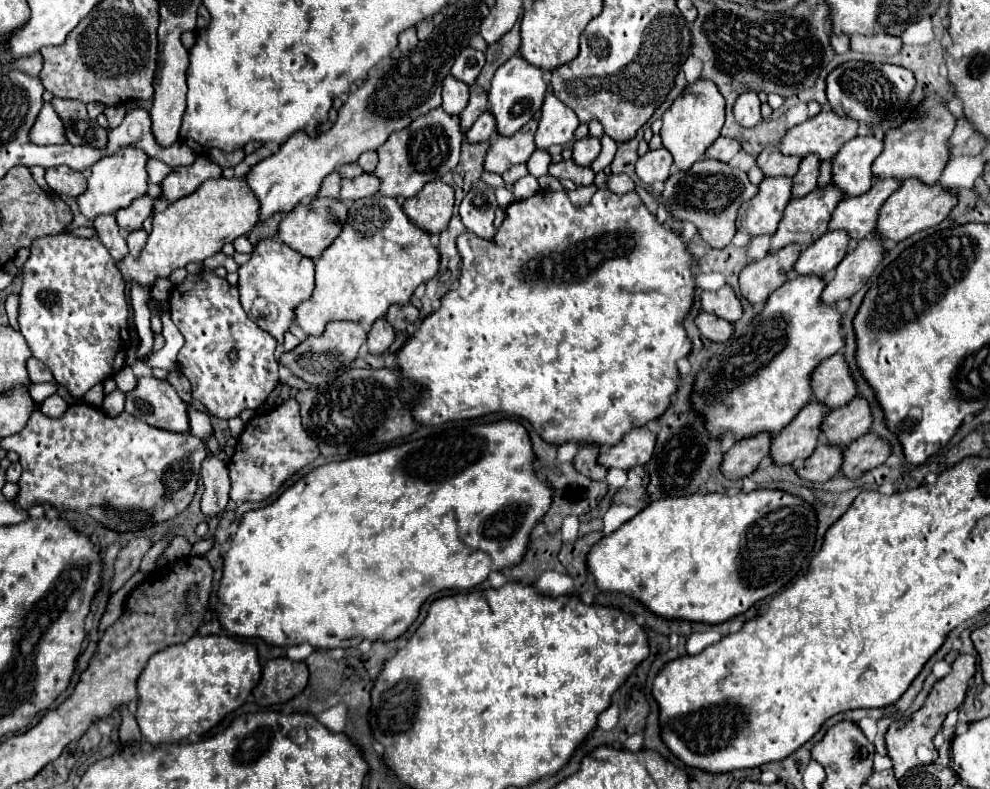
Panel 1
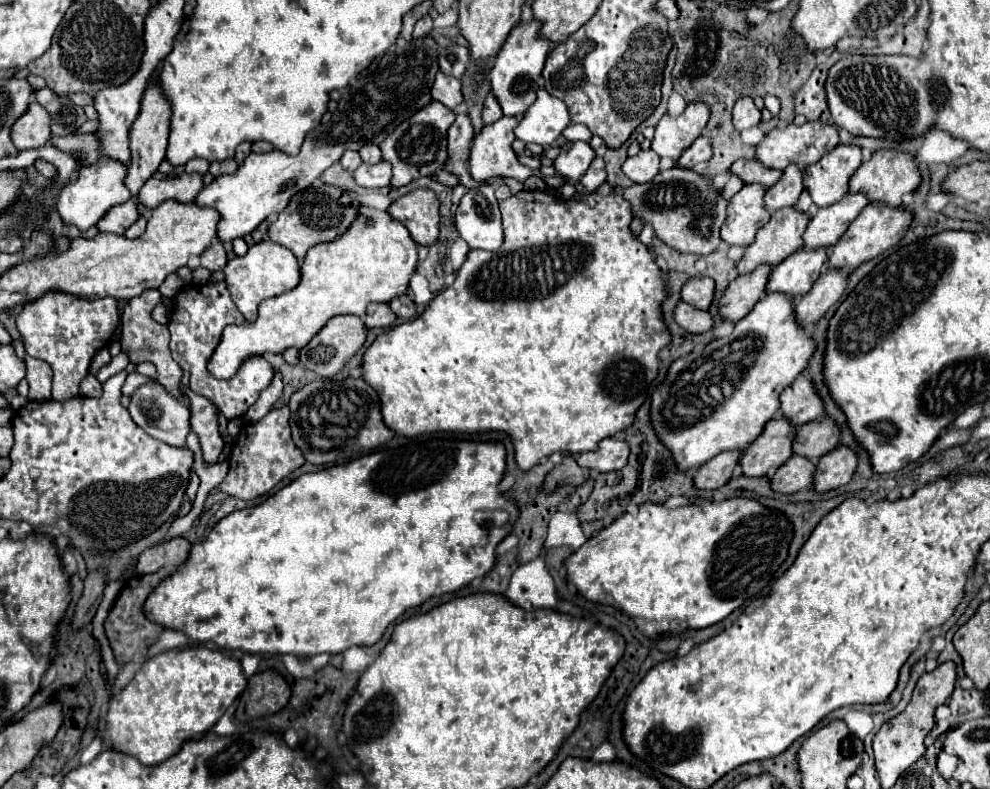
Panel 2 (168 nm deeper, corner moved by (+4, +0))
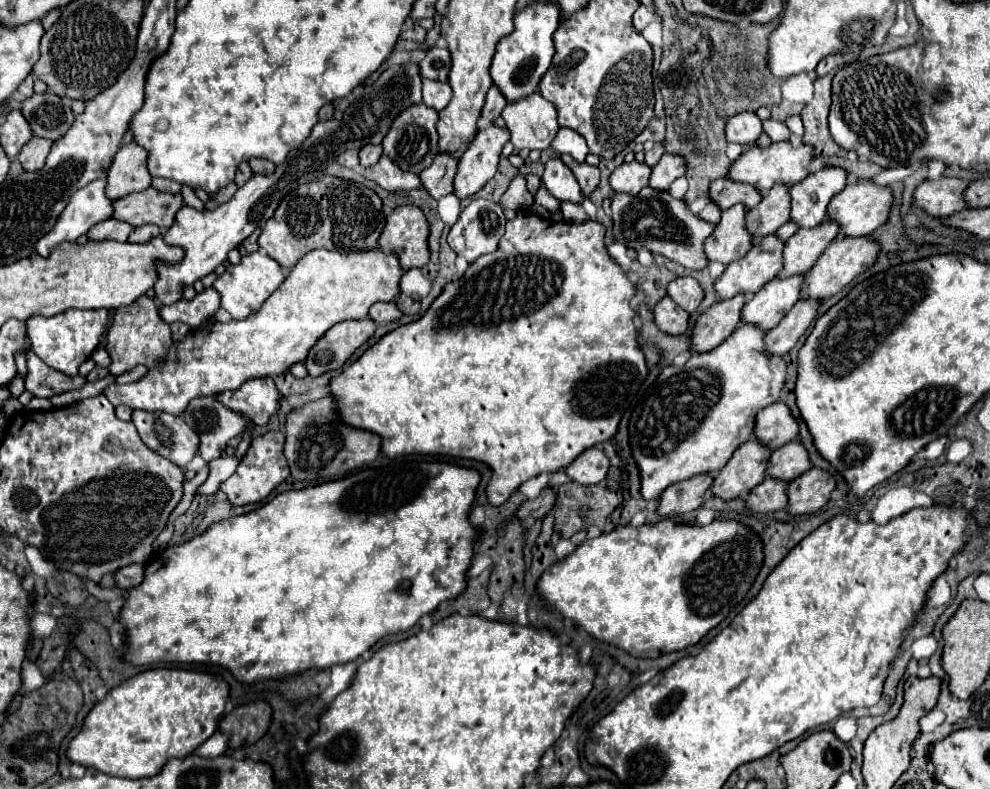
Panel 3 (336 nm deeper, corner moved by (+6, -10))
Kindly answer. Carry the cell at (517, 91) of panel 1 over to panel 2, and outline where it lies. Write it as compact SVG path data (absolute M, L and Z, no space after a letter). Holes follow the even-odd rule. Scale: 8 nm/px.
M536 21L514 27L496 57L492 71L488 73L492 93L496 95L500 107L502 107L502 113L506 117L524 115L536 99L538 81L540 81L540 75L544 69L546 55L550 51L550 43L546 43L544 39L538 39L538 29L540 29L540 23L536 23Z

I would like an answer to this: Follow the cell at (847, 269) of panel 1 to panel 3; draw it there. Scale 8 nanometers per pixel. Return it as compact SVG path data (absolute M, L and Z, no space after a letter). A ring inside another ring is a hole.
M796 301L796 305L784 315L784 319L766 333L766 351L778 357L786 355L816 319L816 309L818 301Z

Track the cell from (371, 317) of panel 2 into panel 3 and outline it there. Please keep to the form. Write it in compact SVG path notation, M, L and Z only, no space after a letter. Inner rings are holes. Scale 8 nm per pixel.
M378 301L378 303L374 303L374 305L370 307L370 317L372 317L376 323L384 325L384 323L394 323L394 321L398 321L398 319L402 317L402 311L396 307L394 301Z

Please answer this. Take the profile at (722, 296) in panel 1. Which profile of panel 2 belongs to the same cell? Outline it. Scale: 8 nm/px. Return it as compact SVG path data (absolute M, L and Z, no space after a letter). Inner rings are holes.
M698 277L698 279L690 279L684 287L682 287L682 301L708 311L712 301L714 301L714 279L710 277Z

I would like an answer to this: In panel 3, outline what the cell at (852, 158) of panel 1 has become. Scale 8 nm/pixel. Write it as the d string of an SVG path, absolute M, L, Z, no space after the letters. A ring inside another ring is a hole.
M828 167L816 173L810 173L800 183L792 185L792 211L790 221L800 229L816 227L824 221L824 209L828 201L846 187L846 171Z

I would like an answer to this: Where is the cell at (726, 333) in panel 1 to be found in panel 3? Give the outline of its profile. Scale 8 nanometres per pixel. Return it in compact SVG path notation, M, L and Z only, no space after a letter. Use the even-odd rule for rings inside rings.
M670 297L660 299L652 311L654 311L654 323L660 331L668 335L680 335L688 329L688 313L680 309Z

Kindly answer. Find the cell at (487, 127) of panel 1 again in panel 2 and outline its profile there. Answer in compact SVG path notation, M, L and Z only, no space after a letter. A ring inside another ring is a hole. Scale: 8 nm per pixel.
M490 93L484 101L484 109L482 109L482 123L490 125L494 121L498 121L502 117L502 109L498 107L498 101L494 99L494 95Z

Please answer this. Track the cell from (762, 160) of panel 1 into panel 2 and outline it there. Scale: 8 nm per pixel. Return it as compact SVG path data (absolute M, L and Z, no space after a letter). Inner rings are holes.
M738 159L730 169L744 183L760 183L764 187L772 187L782 177L782 171L768 169L758 159Z

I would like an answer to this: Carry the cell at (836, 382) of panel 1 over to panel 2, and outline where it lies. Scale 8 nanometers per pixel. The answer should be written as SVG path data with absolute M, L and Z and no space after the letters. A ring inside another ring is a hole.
M800 375L780 395L780 409L796 425L818 421L824 417L824 403L812 377Z

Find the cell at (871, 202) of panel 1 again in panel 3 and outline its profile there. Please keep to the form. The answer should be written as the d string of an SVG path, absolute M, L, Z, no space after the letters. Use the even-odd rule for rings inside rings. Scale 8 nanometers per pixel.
M822 221L814 229L798 229L786 243L784 243L784 265L778 279L804 275L814 263L816 257L820 257L822 249L828 247L836 239L836 225L828 225L828 221Z

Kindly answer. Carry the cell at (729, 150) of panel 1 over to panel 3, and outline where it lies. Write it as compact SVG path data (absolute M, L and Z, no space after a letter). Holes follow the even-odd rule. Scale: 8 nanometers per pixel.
M668 153L662 155L662 159L656 163L656 167L652 167L652 175L650 175L650 187L658 189L658 191L666 191L668 185L684 175L684 159L680 157L670 157Z

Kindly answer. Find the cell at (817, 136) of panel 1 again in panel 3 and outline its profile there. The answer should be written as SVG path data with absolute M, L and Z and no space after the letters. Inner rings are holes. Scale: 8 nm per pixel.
M780 141L780 143L772 143L770 147L750 147L748 151L744 151L732 165L730 165L730 171L728 171L728 179L730 181L738 181L738 183L748 183L752 187L756 187L758 191L768 191L774 183L798 183L802 181L808 171L808 163L812 161L812 147L810 145L792 145L790 141Z

